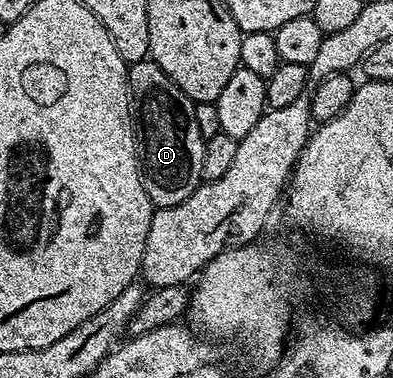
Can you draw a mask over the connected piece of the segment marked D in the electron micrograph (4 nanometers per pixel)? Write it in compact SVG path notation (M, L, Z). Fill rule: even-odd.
M151 58L131 64L128 93L132 121L136 128L136 153L140 157L140 176L150 201L157 208L178 205L190 197L204 179L202 153L204 138L195 117L196 104L162 73Z

